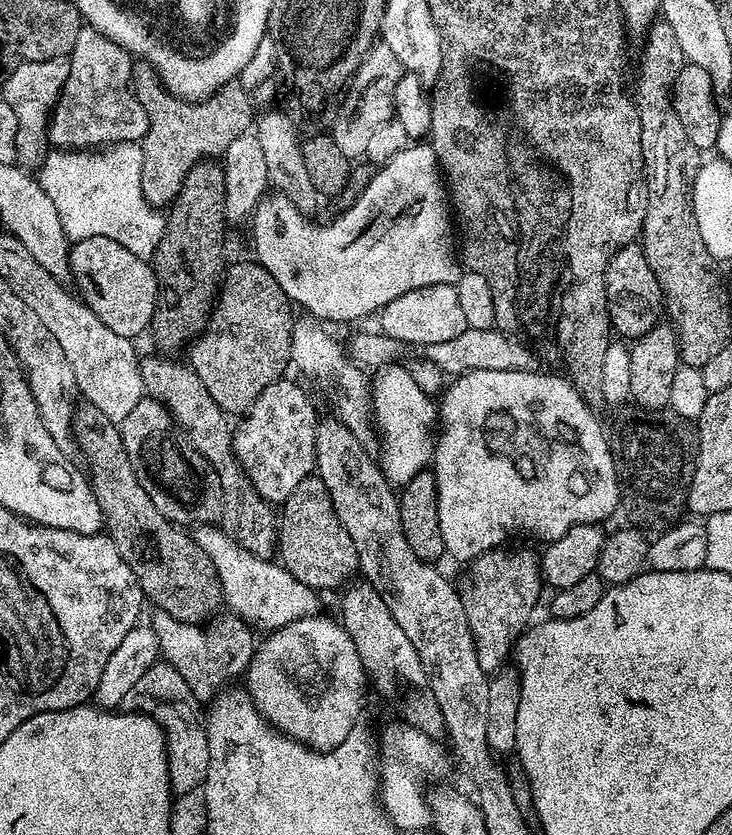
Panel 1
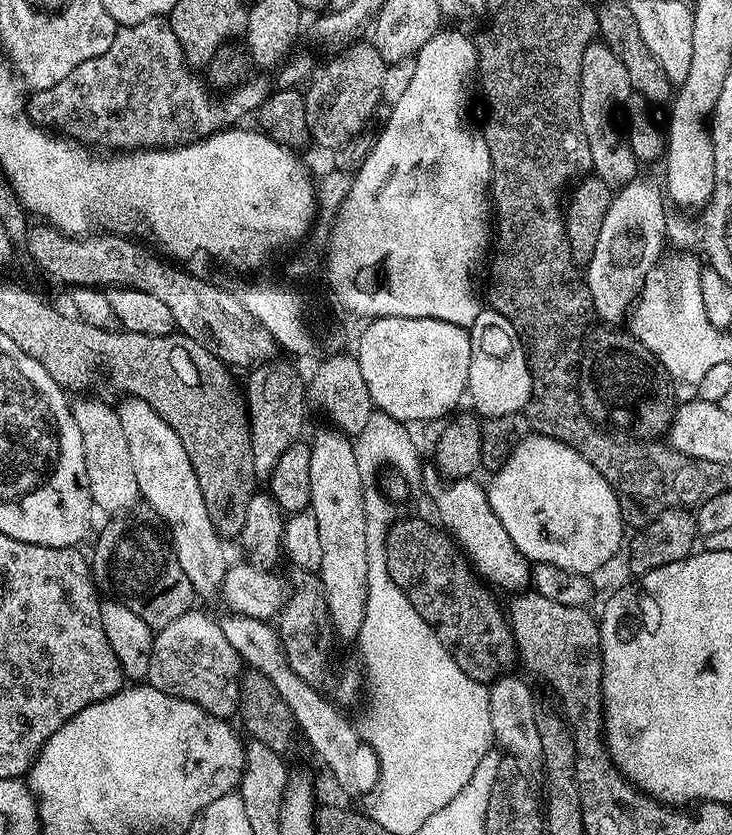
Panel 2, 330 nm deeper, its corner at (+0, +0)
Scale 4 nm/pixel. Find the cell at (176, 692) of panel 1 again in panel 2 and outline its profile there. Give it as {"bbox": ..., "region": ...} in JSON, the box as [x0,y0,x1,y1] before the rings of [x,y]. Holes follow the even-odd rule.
{"bbox":[146,611,241,718],"region":[[[186,611],[152,637],[150,670],[146,680],[162,690],[162,694],[192,700],[210,714],[232,718],[240,706],[241,675],[240,656],[234,646],[226,642],[226,634],[222,634],[219,623],[204,612]]]}

